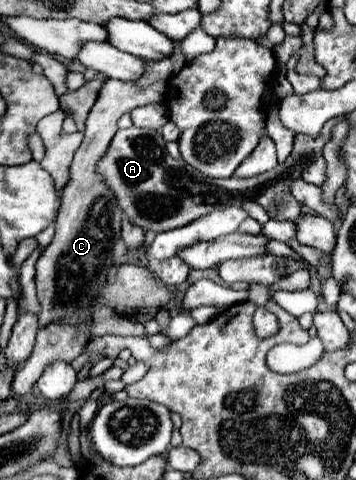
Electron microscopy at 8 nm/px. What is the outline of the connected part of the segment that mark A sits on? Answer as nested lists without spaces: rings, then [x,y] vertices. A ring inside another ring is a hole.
[[[329,121],[327,127],[317,137],[297,135],[295,147],[283,165],[277,165],[273,171],[267,171],[259,177],[251,179],[211,179],[195,171],[191,165],[183,163],[183,159],[173,159],[165,149],[165,139],[157,131],[147,131],[141,127],[129,127],[117,131],[109,149],[97,163],[97,173],[103,183],[115,195],[123,217],[143,231],[169,231],[175,227],[183,227],[195,221],[199,215],[207,215],[213,209],[225,209],[231,205],[241,205],[245,199],[255,199],[275,221],[297,219],[301,215],[301,203],[287,191],[291,179],[299,179],[301,171],[311,163],[311,159],[321,157],[323,145],[331,137],[331,127],[335,121]]]

